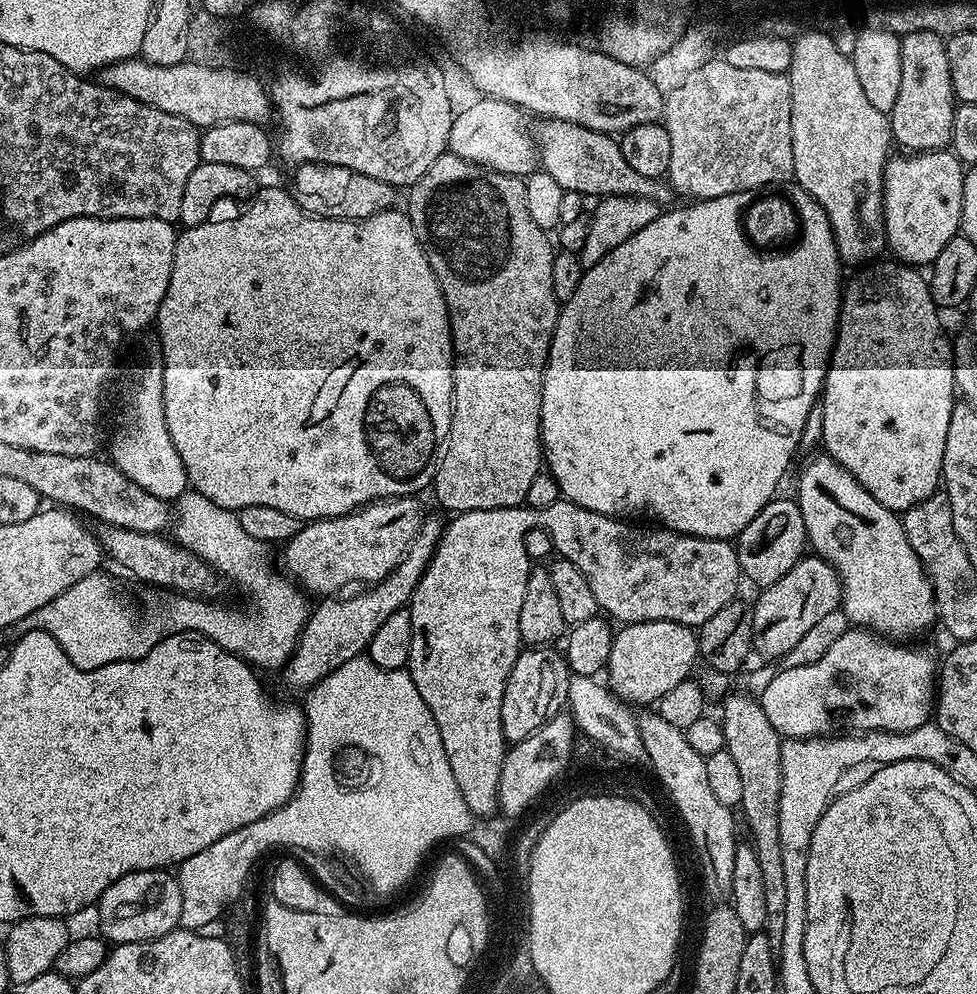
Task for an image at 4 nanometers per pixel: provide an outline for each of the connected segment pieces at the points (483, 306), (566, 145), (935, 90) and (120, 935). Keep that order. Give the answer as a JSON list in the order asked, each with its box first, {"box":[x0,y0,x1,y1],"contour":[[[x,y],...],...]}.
[{"box":[406,154,562,514],"contour":[[[445,154],[436,159],[430,166],[430,170],[426,170],[426,174],[422,174],[422,178],[418,178],[416,183],[411,185],[408,196],[408,205],[406,211],[410,222],[414,226],[416,235],[422,238],[424,245],[424,253],[428,255],[430,262],[430,270],[434,270],[434,278],[438,278],[438,286],[444,295],[446,302],[446,310],[450,318],[450,334],[452,335],[452,421],[450,422],[450,430],[448,431],[448,443],[440,453],[440,465],[436,468],[436,479],[432,481],[431,491],[436,491],[436,500],[442,507],[448,511],[448,514],[459,514],[461,512],[469,512],[470,510],[498,510],[499,508],[519,508],[525,503],[529,493],[530,486],[536,475],[542,472],[542,441],[540,438],[540,415],[542,414],[542,390],[544,389],[544,371],[548,365],[548,351],[550,350],[550,342],[552,335],[556,329],[556,323],[560,317],[560,309],[562,307],[561,301],[556,299],[554,294],[554,258],[556,252],[554,251],[554,244],[550,239],[549,233],[544,232],[540,227],[535,225],[534,218],[530,218],[530,210],[526,210],[526,190],[524,189],[524,180],[519,176],[507,176],[498,172],[491,172],[488,168],[478,166],[474,162],[466,162],[462,158],[451,154]]]},{"box":[534,119,673,206],"contour":[[[545,119],[541,124],[544,125],[534,132],[539,167],[550,174],[550,178],[554,178],[554,182],[558,182],[564,191],[577,192],[585,198],[637,196],[643,200],[654,200],[661,206],[673,203],[672,185],[654,176],[638,174],[638,170],[634,170],[634,166],[622,158],[619,143],[609,133],[590,130],[569,120]]]},{"box":[890,32,958,154],"contour":[[[911,32],[901,39],[900,44],[902,80],[890,113],[891,139],[912,154],[947,149],[958,101],[952,89],[945,37],[929,32]]]},{"box":[98,868,182,945],"contour":[[[155,868],[131,872],[107,888],[98,901],[99,935],[113,945],[146,942],[173,932],[182,914],[182,890],[171,871]]]}]

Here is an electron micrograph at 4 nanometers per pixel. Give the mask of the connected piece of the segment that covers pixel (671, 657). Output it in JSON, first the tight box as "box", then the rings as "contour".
{"box":[606,622,698,706],"contour":[[[638,622],[625,624],[613,635],[612,649],[606,669],[606,684],[613,695],[619,697],[629,706],[636,704],[655,705],[662,694],[667,694],[678,682],[689,679],[693,675],[692,667],[698,664],[698,636],[693,629],[678,622]]]}

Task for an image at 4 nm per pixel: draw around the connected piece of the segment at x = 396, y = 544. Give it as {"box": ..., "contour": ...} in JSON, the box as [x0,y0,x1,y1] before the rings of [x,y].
{"box":[283,496,426,598],"contour":[[[398,496],[395,500],[377,500],[375,504],[365,504],[364,507],[345,516],[335,516],[334,518],[305,523],[298,530],[298,534],[294,534],[294,538],[290,538],[287,544],[283,545],[285,568],[283,571],[305,593],[317,592],[317,597],[320,598],[343,593],[345,591],[343,588],[347,584],[360,584],[356,586],[379,584],[400,565],[409,546],[420,533],[420,527],[423,526],[426,519],[426,513],[418,501],[416,496]]]}

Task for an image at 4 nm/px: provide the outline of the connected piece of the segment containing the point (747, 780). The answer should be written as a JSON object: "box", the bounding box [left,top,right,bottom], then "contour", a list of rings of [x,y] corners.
{"box":[719,692,786,946],"contour":[[[736,692],[725,695],[724,720],[719,721],[724,731],[724,748],[734,758],[742,778],[742,798],[739,811],[744,811],[744,820],[752,831],[750,843],[758,854],[762,866],[762,894],[766,898],[766,922],[764,931],[773,946],[782,942],[782,930],[786,930],[786,874],[782,871],[782,850],[778,834],[778,806],[782,788],[782,756],[780,745],[782,737],[770,726],[766,710],[762,710],[755,695],[743,696]]]}

